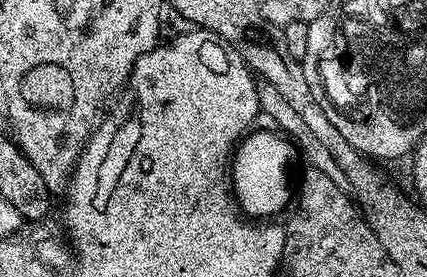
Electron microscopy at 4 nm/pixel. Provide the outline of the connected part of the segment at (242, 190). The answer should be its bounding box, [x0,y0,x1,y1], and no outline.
[229,135,297,220]

